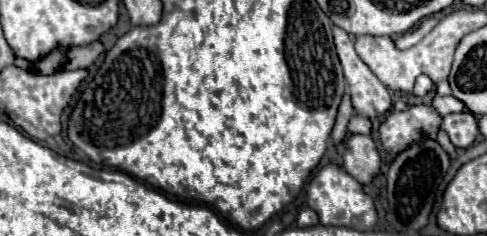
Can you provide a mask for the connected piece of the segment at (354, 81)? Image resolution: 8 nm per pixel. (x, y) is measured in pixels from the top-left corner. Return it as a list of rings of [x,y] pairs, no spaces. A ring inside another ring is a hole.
[[[333,26],[333,38],[335,38],[337,54],[343,66],[343,74],[347,80],[347,92],[351,94],[355,112],[367,118],[383,118],[391,110],[389,90],[357,56],[355,46],[345,30],[341,30],[339,26]]]

